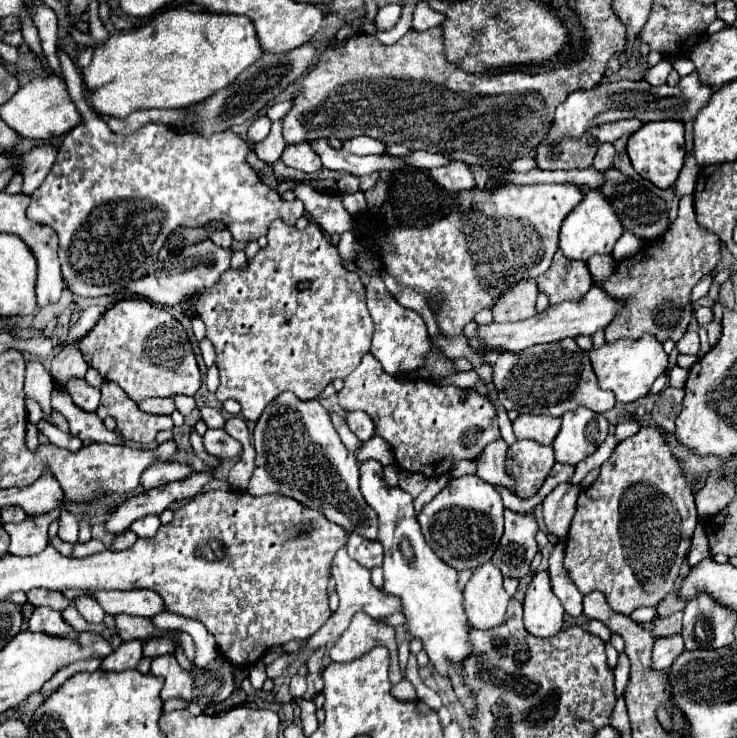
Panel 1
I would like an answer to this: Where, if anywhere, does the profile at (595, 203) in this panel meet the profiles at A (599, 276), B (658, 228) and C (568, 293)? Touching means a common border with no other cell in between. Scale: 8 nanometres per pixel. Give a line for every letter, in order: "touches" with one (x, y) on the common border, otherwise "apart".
A: touches (599, 253)
B: touches (612, 208)
C: touches (570, 258)

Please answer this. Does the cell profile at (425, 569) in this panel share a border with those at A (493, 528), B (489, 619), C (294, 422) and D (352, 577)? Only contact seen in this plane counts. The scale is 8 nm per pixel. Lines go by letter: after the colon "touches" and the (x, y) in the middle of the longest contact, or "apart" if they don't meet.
A: touches (432, 549)
B: touches (465, 609)
C: touches (367, 502)
D: touches (394, 596)

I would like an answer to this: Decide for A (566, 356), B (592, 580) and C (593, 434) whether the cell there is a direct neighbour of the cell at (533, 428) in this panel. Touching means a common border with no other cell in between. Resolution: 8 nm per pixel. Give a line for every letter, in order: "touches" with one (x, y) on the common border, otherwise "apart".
A: touches (540, 414)
B: apart
C: touches (558, 431)

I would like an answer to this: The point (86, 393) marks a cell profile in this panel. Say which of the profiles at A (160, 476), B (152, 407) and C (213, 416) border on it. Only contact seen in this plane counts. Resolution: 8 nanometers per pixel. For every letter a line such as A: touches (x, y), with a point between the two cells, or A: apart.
A: apart
B: apart
C: apart

